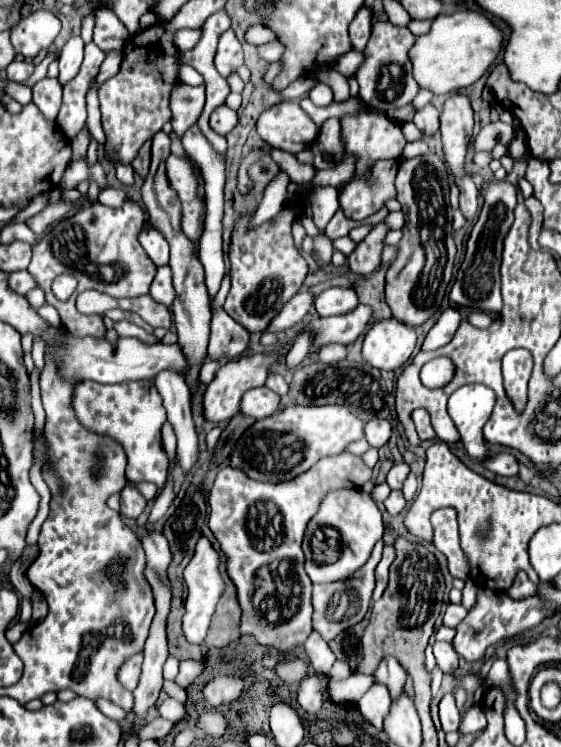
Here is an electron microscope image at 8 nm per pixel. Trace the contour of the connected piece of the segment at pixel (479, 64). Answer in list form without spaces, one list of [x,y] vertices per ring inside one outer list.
[[[457,10],[453,14],[441,14],[433,20],[429,34],[417,36],[417,42],[409,52],[413,76],[421,88],[429,88],[435,94],[451,94],[475,84],[497,60],[501,48],[503,30],[481,12]]]

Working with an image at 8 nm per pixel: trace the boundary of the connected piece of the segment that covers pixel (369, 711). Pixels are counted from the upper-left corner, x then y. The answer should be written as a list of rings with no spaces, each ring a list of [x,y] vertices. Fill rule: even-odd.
[[[375,684],[367,690],[367,694],[357,702],[357,708],[361,712],[361,716],[373,724],[377,730],[383,730],[383,720],[389,712],[391,706],[391,698],[387,692],[385,684]]]

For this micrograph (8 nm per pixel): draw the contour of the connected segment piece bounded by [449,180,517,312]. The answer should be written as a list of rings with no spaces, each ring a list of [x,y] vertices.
[[[483,182],[479,192],[483,192],[483,208],[479,218],[469,234],[465,260],[457,272],[457,280],[453,290],[449,292],[449,300],[457,306],[477,308],[483,312],[499,312],[501,310],[501,282],[499,282],[499,264],[501,264],[501,250],[507,230],[513,222],[513,208],[517,204],[517,188],[515,184],[503,182]]]

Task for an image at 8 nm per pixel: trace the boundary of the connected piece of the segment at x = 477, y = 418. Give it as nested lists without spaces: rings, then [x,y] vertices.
[[[483,384],[461,386],[449,400],[449,416],[461,434],[461,442],[465,450],[477,460],[487,454],[481,428],[487,422],[493,406],[495,392]]]

